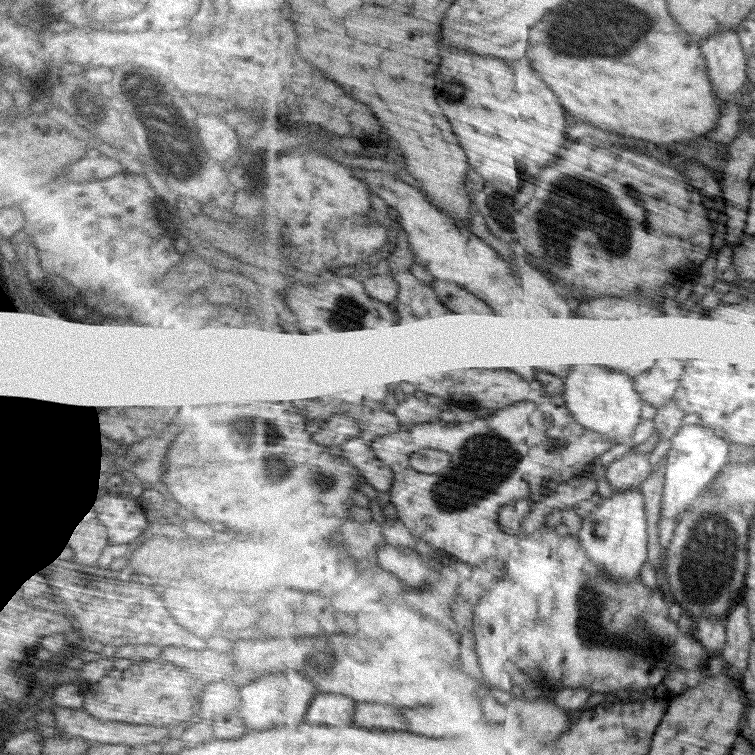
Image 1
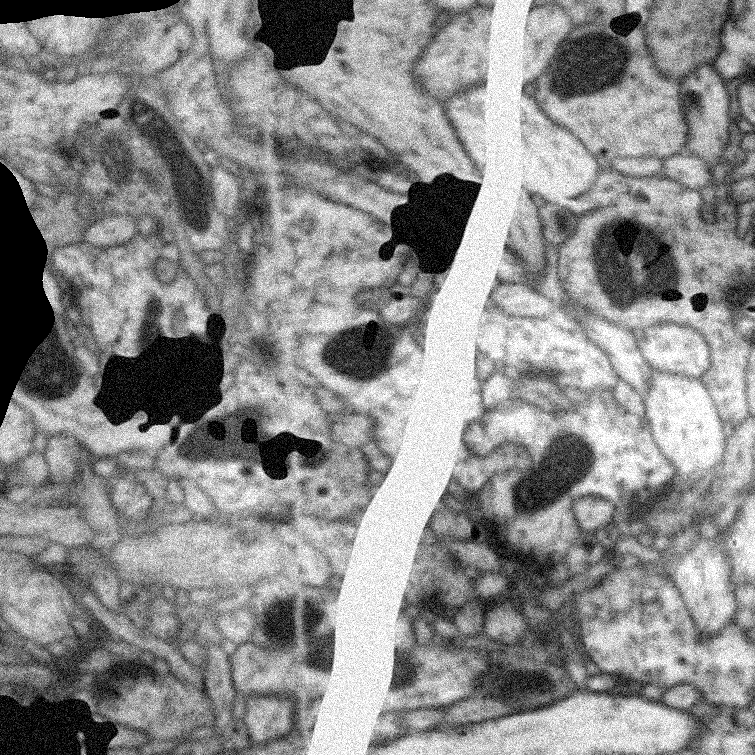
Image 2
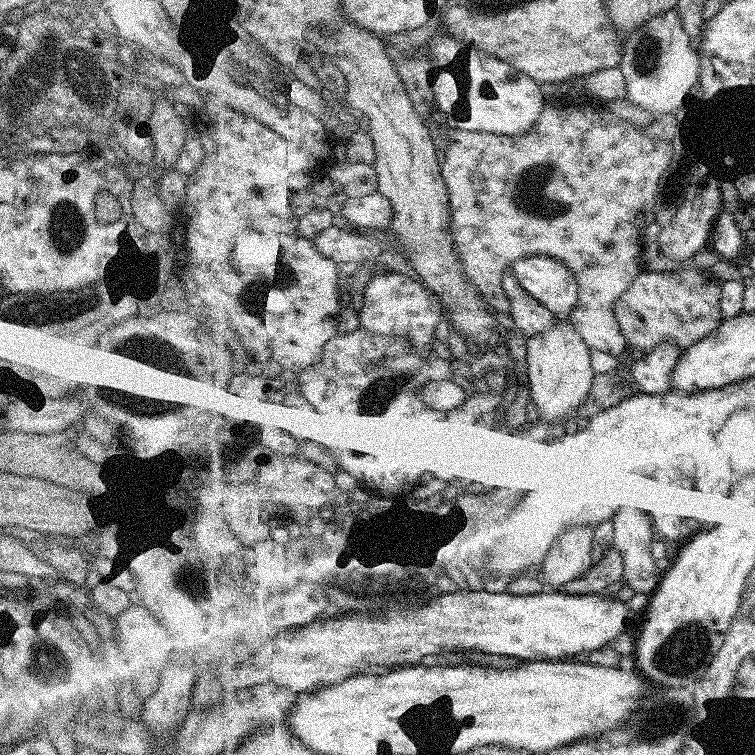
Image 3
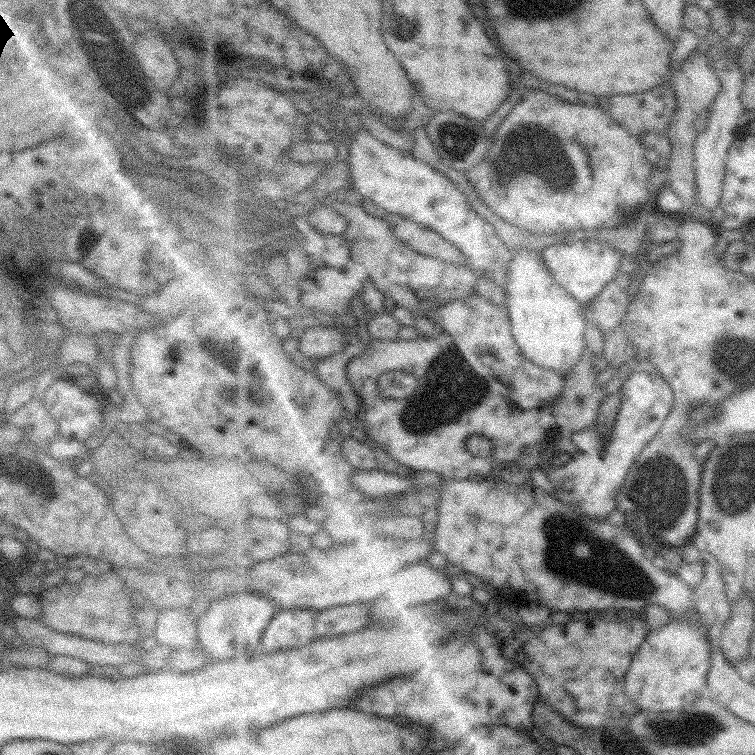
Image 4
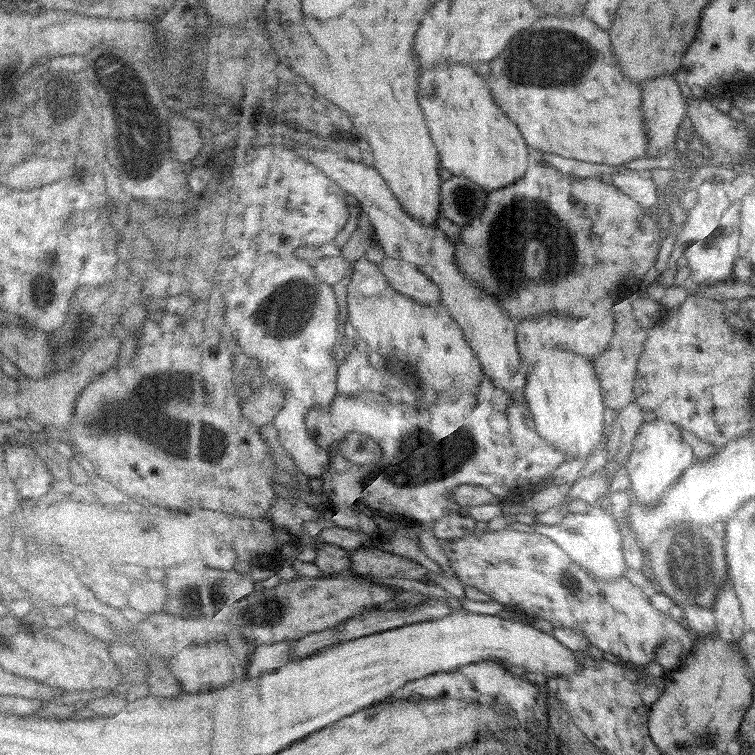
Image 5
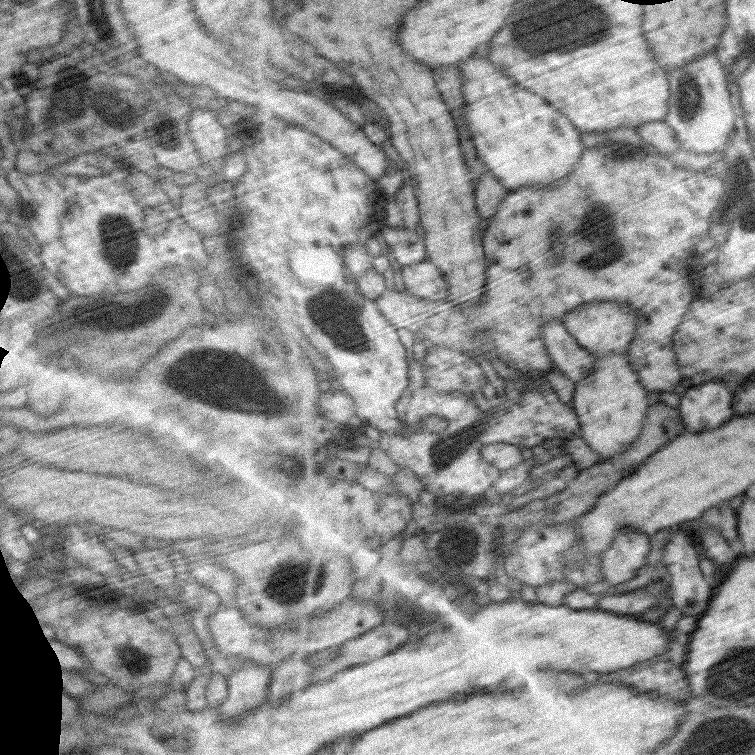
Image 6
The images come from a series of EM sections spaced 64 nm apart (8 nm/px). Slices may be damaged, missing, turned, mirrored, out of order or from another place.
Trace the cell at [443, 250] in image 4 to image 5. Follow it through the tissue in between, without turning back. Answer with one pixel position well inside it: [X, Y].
[405, 278]

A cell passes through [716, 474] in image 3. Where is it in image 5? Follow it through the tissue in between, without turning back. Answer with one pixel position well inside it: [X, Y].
[728, 612]

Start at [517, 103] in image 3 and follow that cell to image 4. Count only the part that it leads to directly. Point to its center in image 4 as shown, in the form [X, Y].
[446, 52]

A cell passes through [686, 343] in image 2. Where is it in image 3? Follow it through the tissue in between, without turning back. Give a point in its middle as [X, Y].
[556, 286]

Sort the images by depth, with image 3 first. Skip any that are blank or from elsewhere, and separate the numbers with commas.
3, 6, 2, 5, 1, 4

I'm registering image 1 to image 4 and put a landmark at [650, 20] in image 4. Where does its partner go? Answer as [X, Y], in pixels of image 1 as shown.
[709, 63]

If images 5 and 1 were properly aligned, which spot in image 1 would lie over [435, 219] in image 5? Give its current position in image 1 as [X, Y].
[474, 233]

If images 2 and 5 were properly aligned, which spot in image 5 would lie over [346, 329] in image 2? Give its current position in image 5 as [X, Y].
[279, 281]

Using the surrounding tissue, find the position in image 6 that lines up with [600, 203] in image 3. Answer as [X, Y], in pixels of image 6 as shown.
[649, 243]

